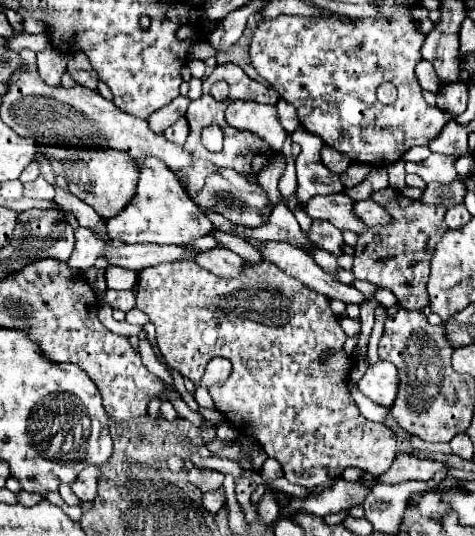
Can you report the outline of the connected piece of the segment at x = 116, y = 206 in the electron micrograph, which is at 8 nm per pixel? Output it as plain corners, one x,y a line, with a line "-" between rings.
64,148
62,158
48,158
56,174
64,174
68,180
68,188
74,196
82,202
90,204
102,218
110,218
122,210
134,196
140,166
120,150
106,150
106,148

